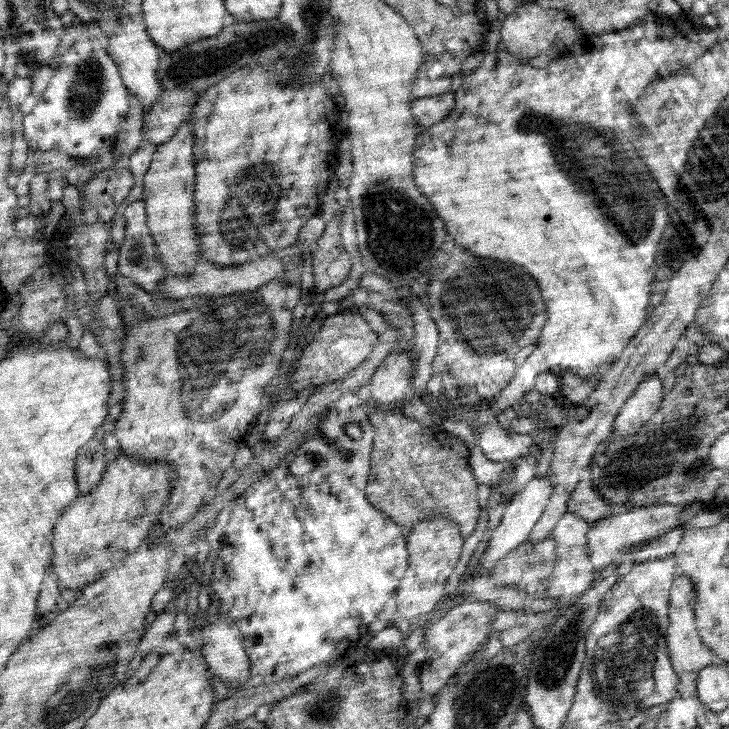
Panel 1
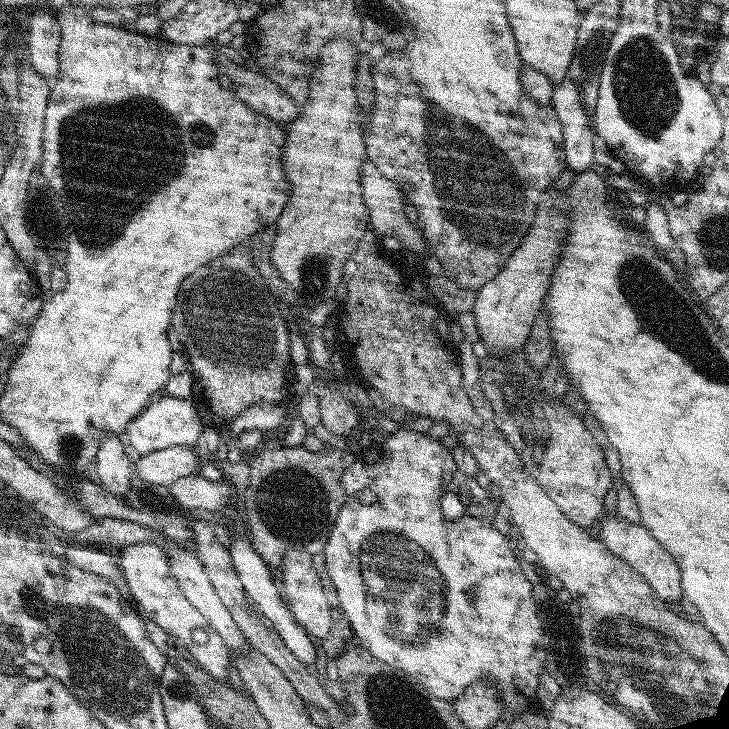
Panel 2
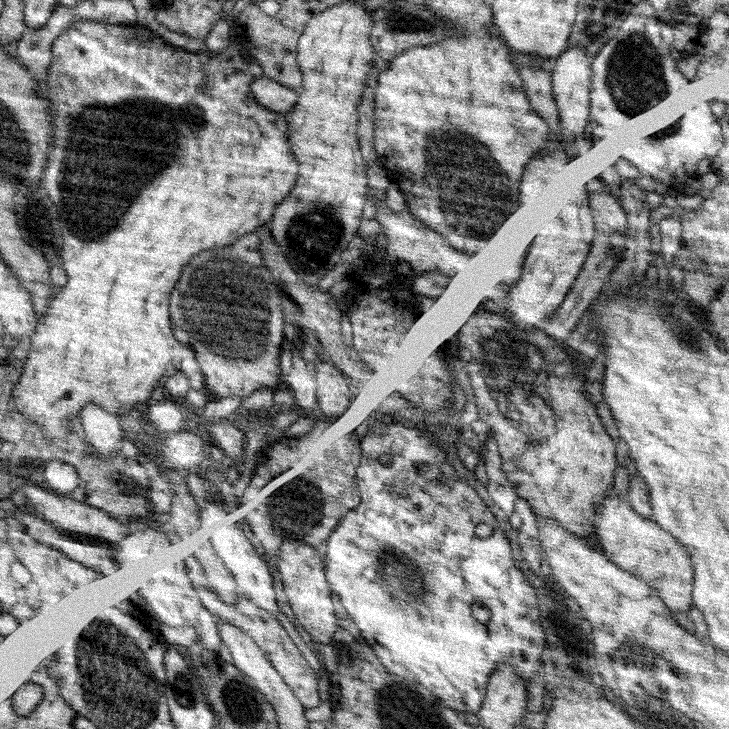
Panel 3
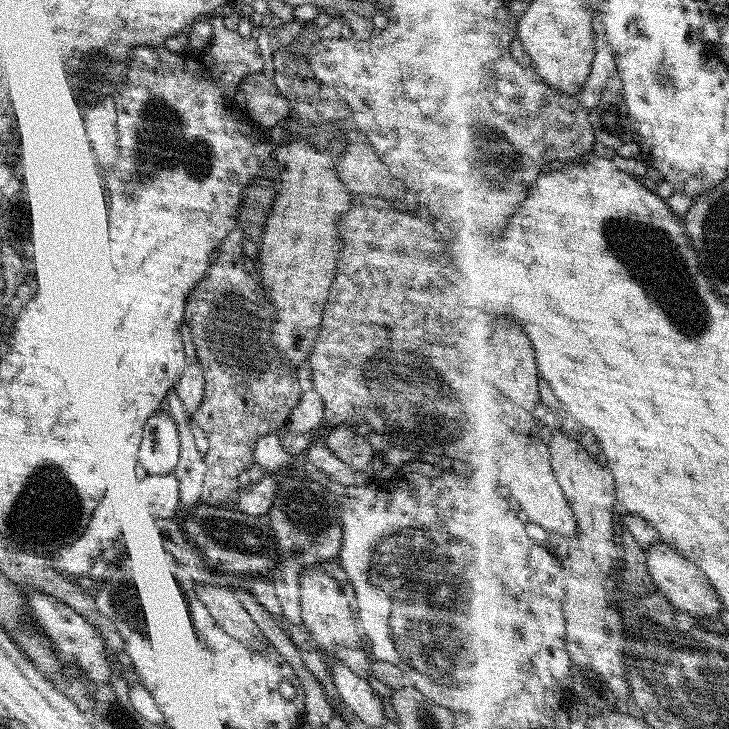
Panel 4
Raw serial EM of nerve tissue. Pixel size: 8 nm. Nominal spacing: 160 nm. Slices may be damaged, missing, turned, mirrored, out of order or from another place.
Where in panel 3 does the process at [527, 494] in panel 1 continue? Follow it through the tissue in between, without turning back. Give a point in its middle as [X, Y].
[253, 577]

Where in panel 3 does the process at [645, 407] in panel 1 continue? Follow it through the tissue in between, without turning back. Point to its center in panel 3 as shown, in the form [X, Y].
[104, 430]

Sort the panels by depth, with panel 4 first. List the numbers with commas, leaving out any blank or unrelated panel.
4, 2, 3, 1

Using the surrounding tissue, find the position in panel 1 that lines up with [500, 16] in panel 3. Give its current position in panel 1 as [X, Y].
[221, 24]

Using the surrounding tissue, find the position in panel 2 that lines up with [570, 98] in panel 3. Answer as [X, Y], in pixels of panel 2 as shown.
[577, 106]

